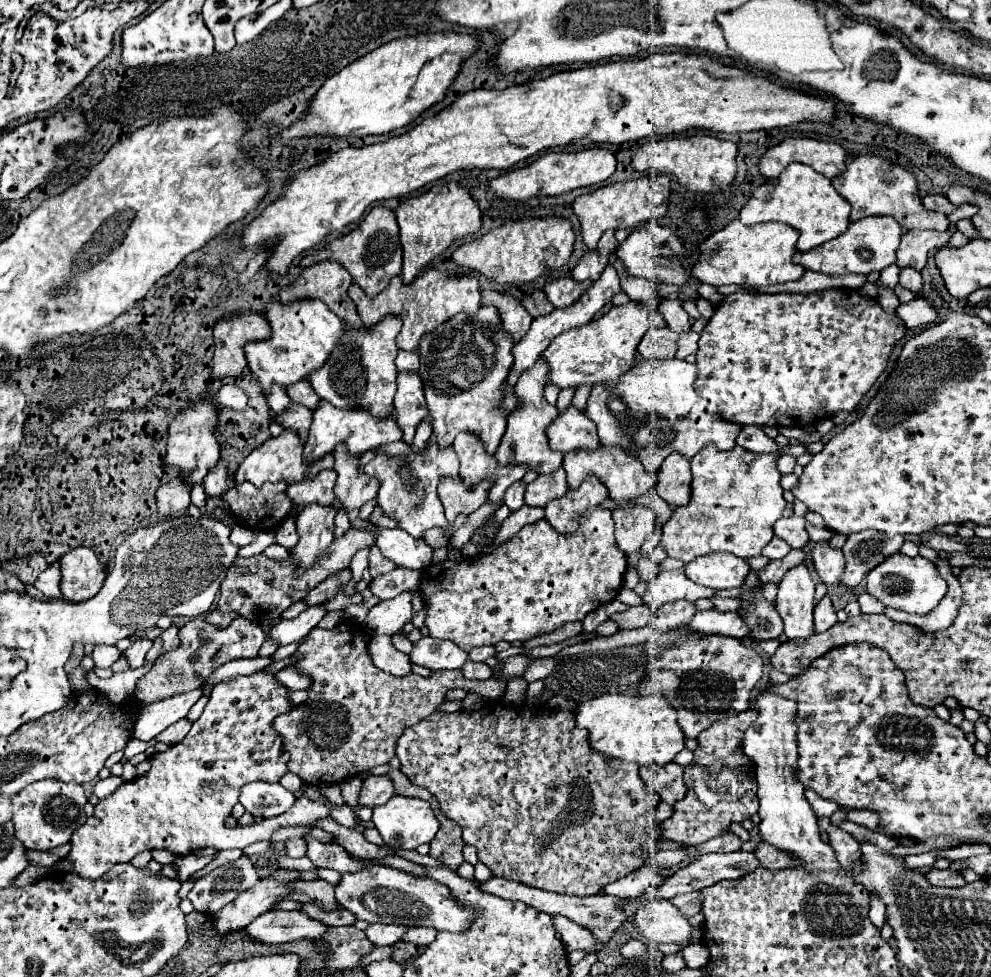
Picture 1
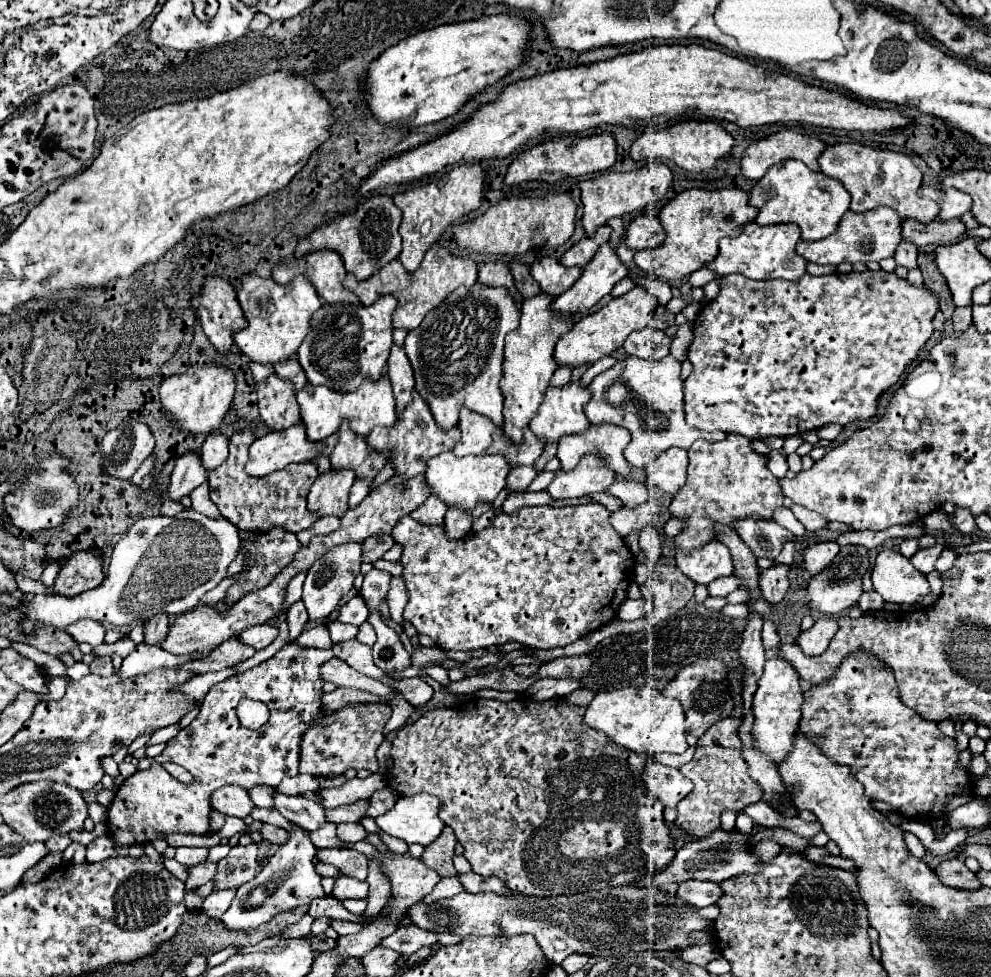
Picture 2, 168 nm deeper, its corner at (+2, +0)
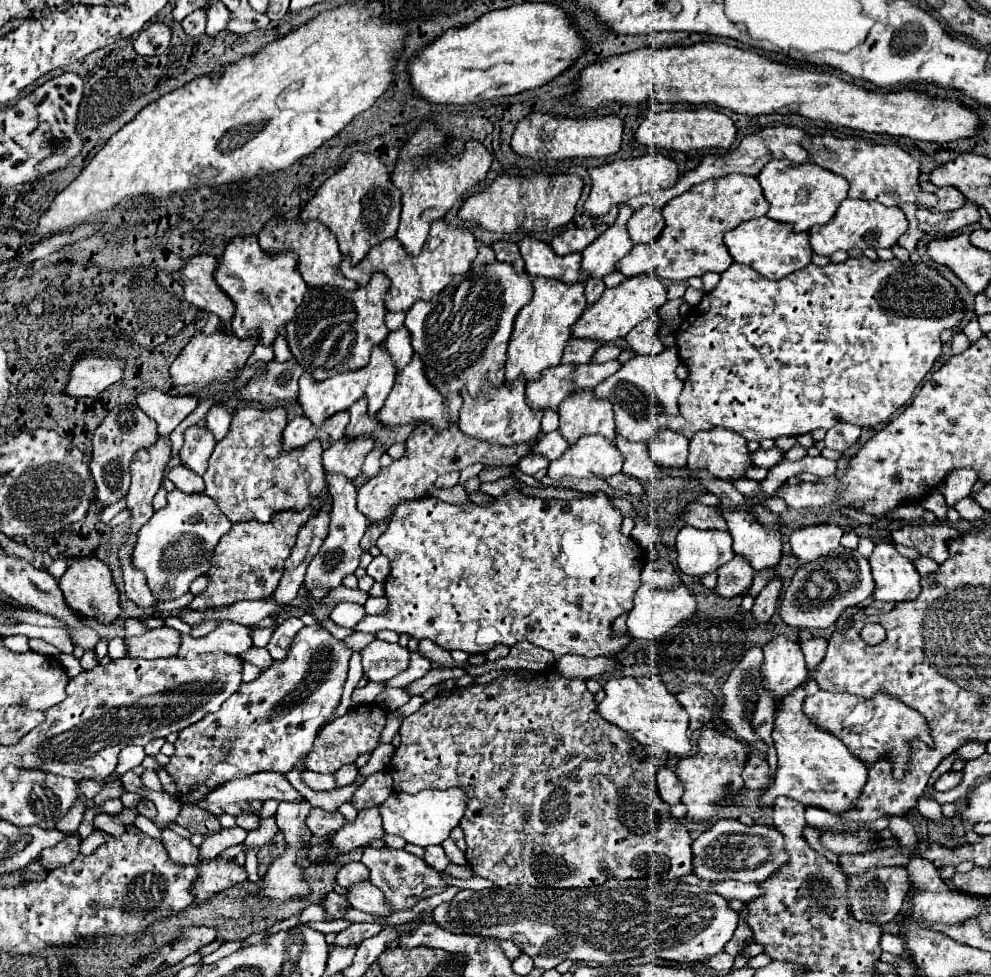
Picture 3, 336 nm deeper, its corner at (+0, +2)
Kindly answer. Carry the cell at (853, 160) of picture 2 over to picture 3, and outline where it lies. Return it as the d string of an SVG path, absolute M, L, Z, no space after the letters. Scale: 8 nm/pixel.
M807 136L801 144L809 160L825 170L831 170L849 182L849 198L861 200L877 200L885 206L899 206L899 204L916 204L924 208L937 205L937 196L919 188L919 162L901 150L897 144L887 146L867 143L861 137L836 138L835 136Z

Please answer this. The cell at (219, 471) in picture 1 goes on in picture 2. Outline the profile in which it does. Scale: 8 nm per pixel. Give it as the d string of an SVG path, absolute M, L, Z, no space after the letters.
M223 434L207 436L207 440L201 446L201 464L207 472L215 470L219 464L227 460L227 454L229 454L227 446L229 446L229 440Z

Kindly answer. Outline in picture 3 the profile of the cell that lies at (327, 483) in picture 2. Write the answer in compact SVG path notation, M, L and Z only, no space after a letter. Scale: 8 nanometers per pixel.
M341 438L333 442L323 452L323 468L325 472L339 472L347 478L355 480L361 472L365 456L375 448L373 438Z

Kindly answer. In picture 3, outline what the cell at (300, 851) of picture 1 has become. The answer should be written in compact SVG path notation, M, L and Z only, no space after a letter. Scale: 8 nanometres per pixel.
M243 810L239 816L235 816L235 822L237 822L237 826L241 826L245 830L257 830L257 826L259 826L259 818L247 810Z

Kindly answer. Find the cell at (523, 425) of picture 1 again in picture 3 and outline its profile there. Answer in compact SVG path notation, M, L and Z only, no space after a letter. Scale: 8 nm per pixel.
M533 278L533 288L533 300L515 318L505 364L505 384L513 382L517 376L525 376L525 380L537 380L545 368L557 366L569 340L569 330L587 306L583 282L565 284L553 278Z

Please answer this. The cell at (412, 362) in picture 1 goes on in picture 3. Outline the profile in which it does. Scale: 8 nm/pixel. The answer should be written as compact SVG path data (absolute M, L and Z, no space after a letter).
M387 312L385 314L385 326L389 330L397 330L403 326L403 320L405 320L405 312Z

